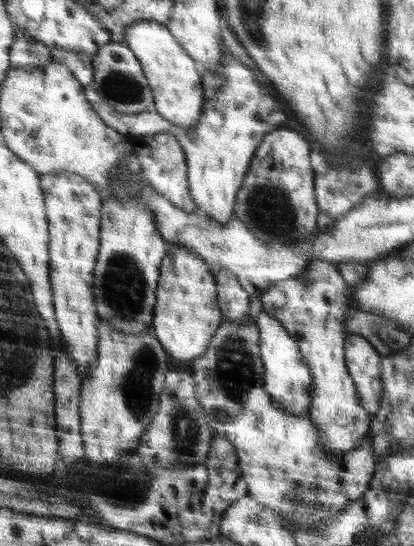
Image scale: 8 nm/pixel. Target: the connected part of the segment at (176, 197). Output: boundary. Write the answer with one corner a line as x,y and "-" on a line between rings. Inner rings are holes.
168,132
136,137
136,158
142,168
142,174
148,179
154,191
170,201
186,213
194,213
197,207
191,199
187,180
187,165
185,151
174,135

